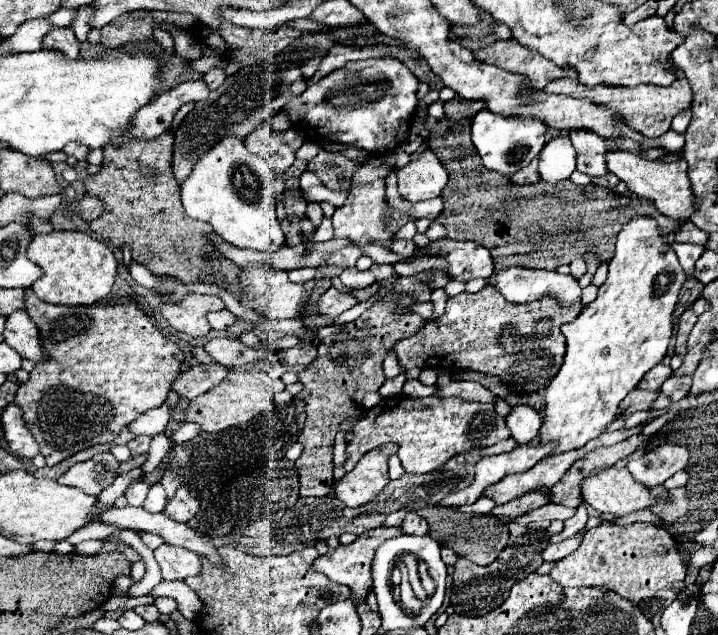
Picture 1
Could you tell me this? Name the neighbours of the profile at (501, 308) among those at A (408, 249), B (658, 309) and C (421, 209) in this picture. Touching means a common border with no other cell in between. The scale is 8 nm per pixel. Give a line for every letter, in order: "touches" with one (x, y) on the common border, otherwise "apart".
A: apart
B: touches (565, 345)
C: apart

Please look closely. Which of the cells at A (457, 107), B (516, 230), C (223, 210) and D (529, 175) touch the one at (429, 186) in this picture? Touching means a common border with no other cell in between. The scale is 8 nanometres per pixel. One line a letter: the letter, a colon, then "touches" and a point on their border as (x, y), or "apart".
A: apart
B: touches (443, 165)
C: apart
D: apart

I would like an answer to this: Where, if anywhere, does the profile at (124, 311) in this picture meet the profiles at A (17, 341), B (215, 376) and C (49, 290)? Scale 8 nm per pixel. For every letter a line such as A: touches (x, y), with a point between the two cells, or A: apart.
A: touches (39, 334)
B: touches (173, 380)
C: touches (61, 304)

